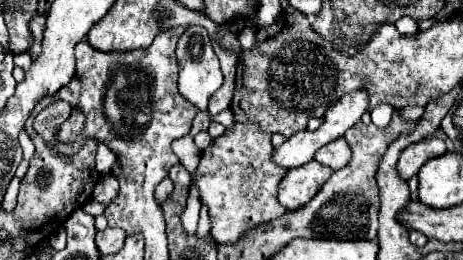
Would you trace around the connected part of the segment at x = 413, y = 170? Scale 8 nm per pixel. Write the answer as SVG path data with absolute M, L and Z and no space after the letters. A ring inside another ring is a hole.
M427 138L421 142L415 142L411 146L407 146L397 162L397 172L403 180L409 180L411 176L415 176L419 172L419 168L437 156L443 156L447 152L447 146L443 140L439 138Z

